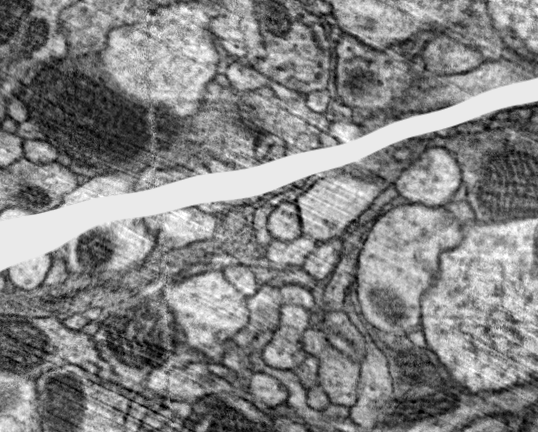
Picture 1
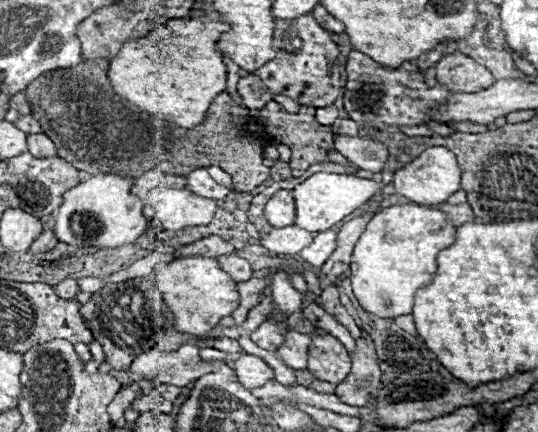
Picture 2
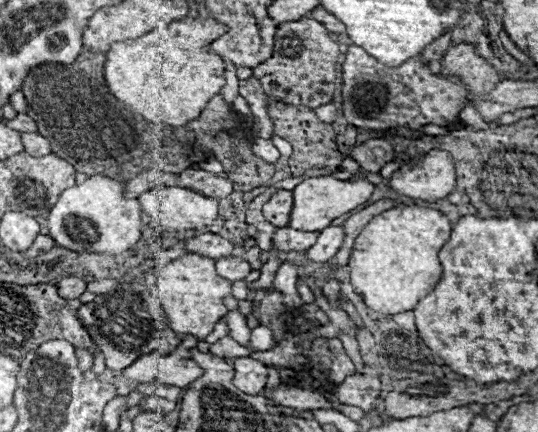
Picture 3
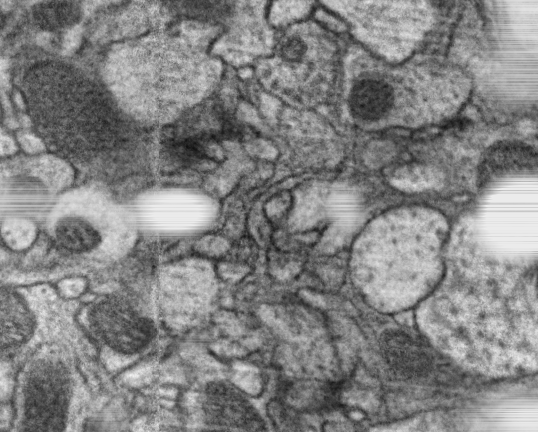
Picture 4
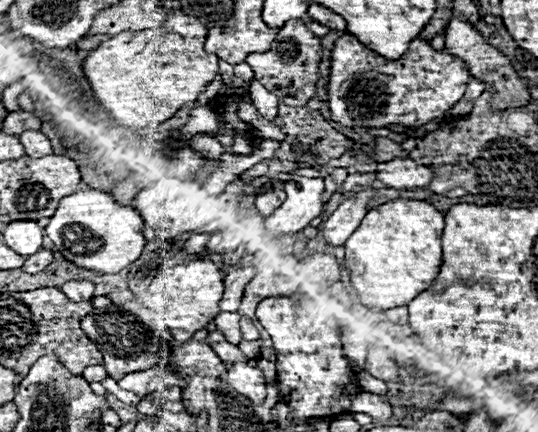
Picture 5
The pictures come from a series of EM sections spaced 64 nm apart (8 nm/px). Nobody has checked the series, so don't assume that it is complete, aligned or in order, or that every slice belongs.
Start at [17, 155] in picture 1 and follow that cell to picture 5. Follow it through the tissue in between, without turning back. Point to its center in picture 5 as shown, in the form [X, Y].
[4, 148]

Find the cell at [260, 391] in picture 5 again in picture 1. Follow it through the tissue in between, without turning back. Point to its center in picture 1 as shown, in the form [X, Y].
[272, 392]

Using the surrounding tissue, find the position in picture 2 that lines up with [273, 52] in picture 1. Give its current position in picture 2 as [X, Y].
[284, 68]

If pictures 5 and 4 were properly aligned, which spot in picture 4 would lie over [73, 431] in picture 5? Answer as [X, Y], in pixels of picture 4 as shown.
[68, 427]

